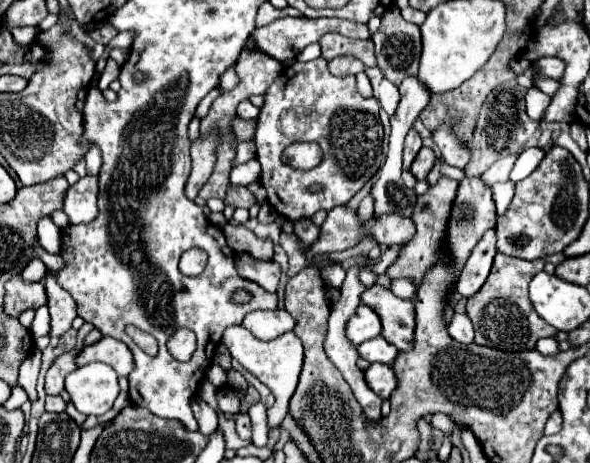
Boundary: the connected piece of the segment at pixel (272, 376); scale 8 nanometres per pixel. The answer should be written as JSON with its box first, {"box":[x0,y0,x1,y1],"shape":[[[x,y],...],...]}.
{"box":[221,325,303,429],"shape":[[[233,325],[229,329],[225,329],[221,343],[225,343],[225,347],[229,349],[229,355],[233,359],[237,359],[251,375],[255,375],[261,383],[265,383],[273,395],[275,395],[275,405],[271,409],[267,409],[267,417],[269,417],[269,429],[271,427],[279,427],[287,407],[289,407],[289,397],[293,397],[293,389],[297,389],[297,381],[299,381],[299,373],[303,367],[303,347],[301,341],[295,337],[295,333],[283,333],[273,341],[259,341],[257,337],[253,337],[245,327],[241,325]]]}

